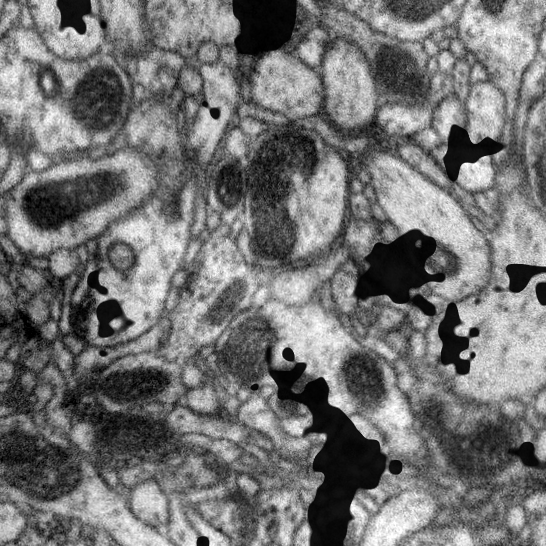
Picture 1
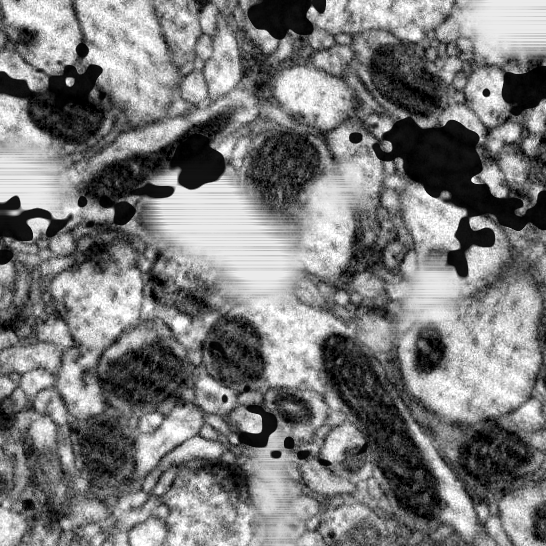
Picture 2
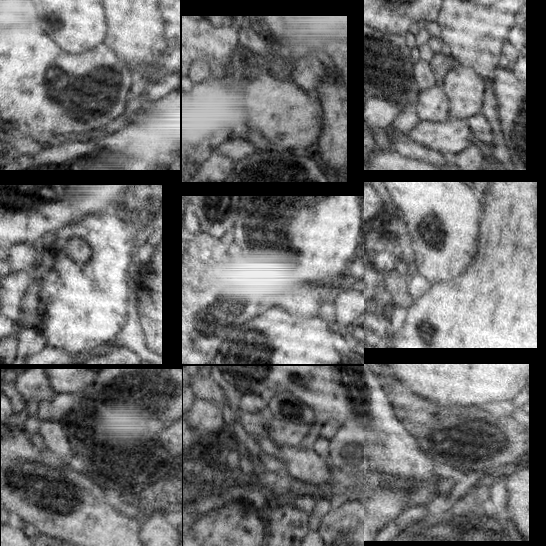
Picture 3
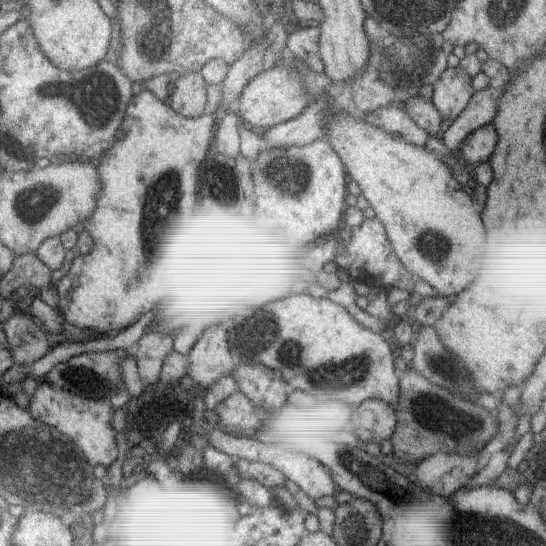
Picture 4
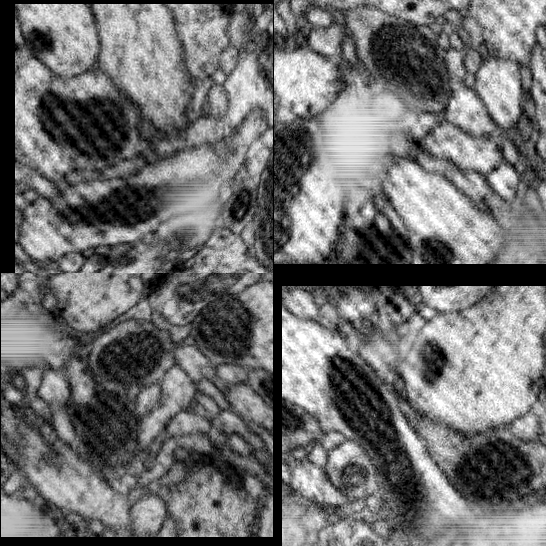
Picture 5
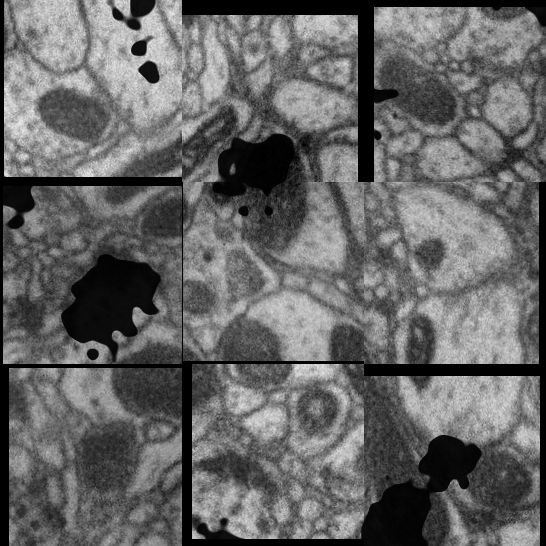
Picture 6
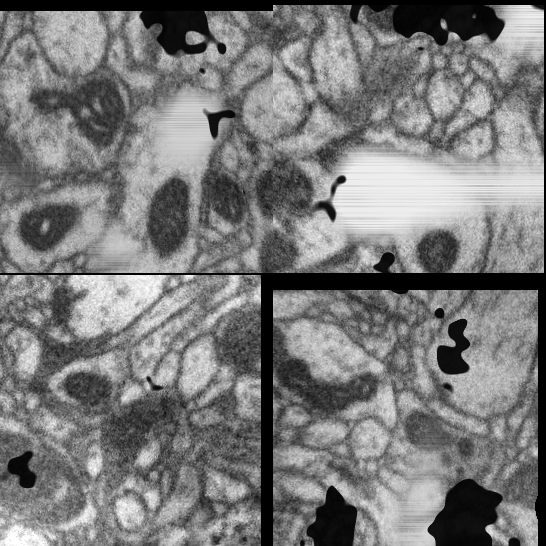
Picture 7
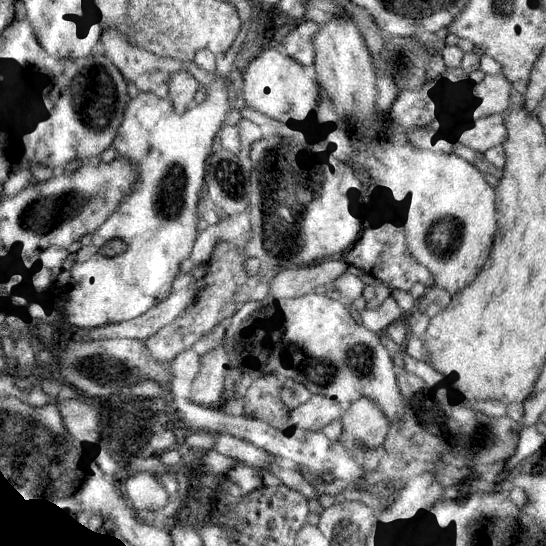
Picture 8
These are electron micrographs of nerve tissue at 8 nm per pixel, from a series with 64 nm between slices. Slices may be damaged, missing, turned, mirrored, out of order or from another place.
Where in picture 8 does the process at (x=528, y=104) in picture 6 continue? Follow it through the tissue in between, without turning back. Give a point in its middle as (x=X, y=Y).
(x=494, y=91)

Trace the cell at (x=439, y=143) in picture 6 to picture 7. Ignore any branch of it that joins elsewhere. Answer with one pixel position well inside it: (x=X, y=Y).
(x=475, y=142)

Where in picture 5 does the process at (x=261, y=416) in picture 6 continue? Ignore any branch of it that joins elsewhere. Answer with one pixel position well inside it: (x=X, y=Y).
(x=246, y=403)

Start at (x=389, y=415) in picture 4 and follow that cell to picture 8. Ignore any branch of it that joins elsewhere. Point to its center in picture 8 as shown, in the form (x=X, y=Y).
(x=365, y=427)

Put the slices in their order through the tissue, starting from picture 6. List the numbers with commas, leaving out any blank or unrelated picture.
6, 2, 5, 3, 1, 8, 7, 4

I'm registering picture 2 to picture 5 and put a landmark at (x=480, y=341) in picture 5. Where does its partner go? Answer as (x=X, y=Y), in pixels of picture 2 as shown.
(x=481, y=333)

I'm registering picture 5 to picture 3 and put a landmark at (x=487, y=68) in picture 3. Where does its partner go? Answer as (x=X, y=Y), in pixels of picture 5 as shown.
(x=526, y=63)

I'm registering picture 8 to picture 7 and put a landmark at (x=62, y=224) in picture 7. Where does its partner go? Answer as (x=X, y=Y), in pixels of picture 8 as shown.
(x=60, y=213)

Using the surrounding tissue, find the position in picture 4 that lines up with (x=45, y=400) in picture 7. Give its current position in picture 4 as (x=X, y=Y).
(x=50, y=392)

